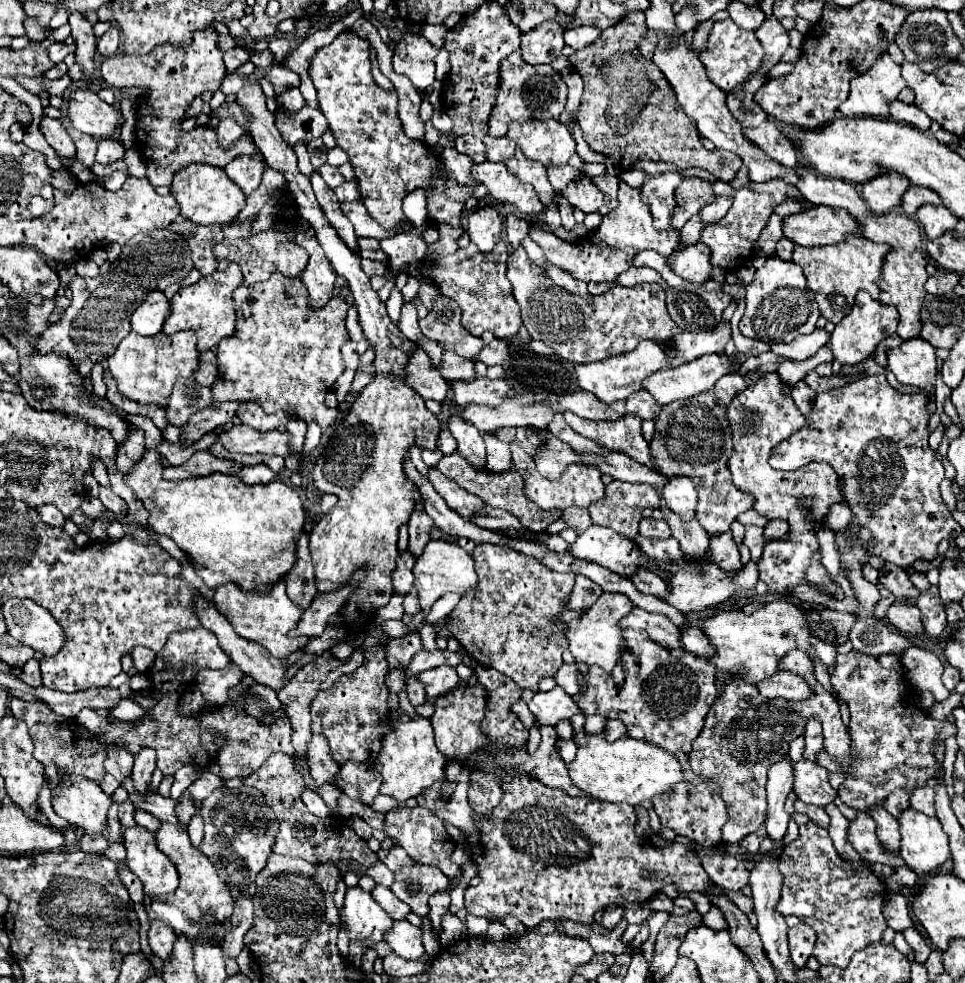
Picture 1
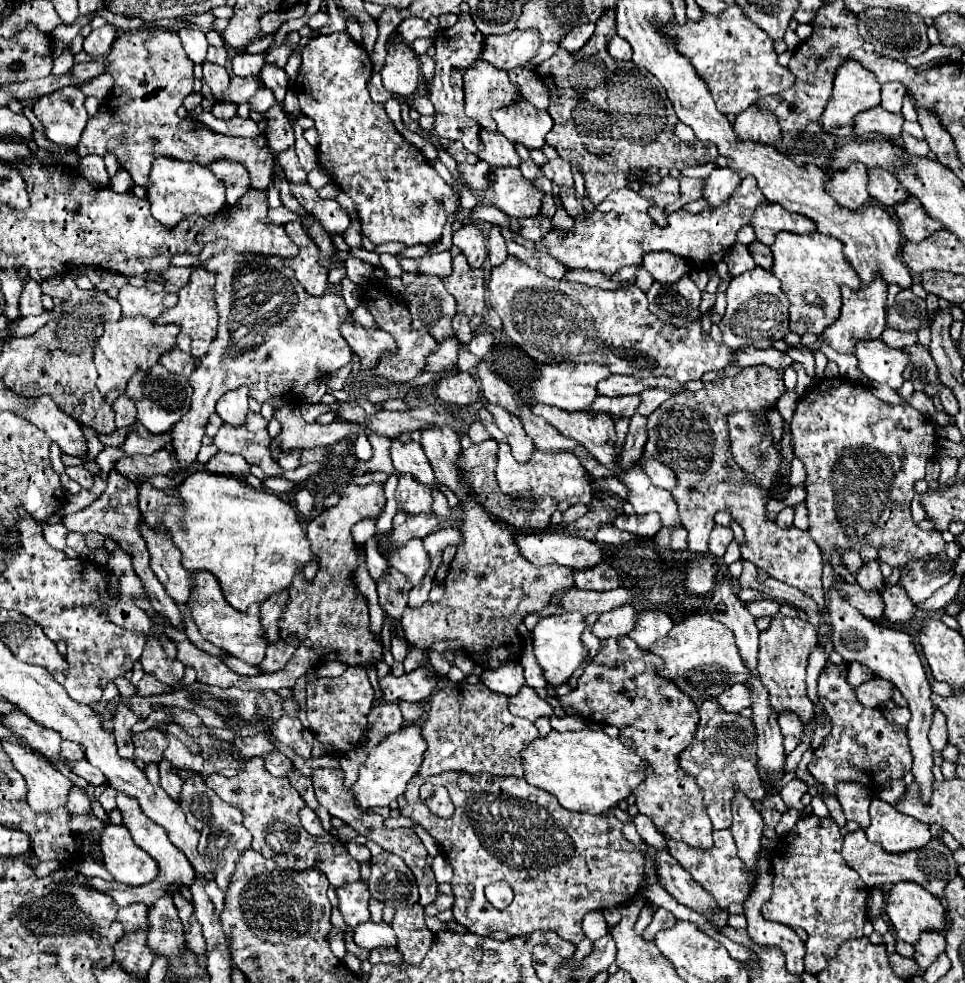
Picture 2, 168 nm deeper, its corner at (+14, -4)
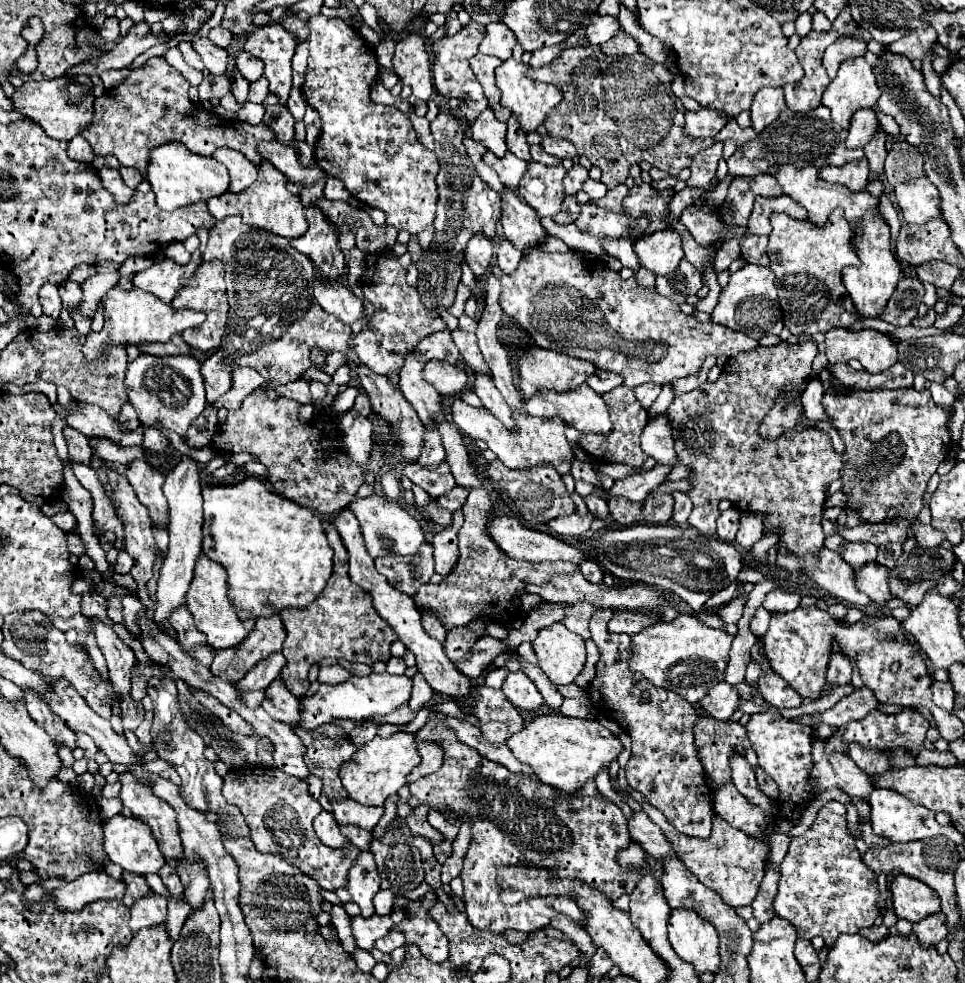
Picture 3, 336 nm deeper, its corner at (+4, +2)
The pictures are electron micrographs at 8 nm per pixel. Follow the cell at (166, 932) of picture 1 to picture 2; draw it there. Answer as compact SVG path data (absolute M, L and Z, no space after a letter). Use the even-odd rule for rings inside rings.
M136 904L136 906L126 906L118 910L118 920L124 928L126 934L130 932L150 932L150 922L148 922L148 908L144 904Z

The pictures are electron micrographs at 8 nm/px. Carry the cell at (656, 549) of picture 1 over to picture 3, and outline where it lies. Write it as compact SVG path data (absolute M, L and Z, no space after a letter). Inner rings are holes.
M586 496L584 502L586 502L586 506L588 506L588 510L592 514L596 514L600 518L608 518L610 516L608 514L608 508L606 508L606 502L602 498L598 498L598 496Z

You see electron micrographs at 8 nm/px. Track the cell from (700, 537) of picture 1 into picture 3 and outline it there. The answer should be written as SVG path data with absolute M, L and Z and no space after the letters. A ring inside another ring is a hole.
M586 384L566 390L566 392L556 392L556 390L540 390L538 396L524 398L524 408L532 416L560 416L566 424L574 426L578 432L594 432L594 434L608 434L612 424L608 416L608 408L604 400Z

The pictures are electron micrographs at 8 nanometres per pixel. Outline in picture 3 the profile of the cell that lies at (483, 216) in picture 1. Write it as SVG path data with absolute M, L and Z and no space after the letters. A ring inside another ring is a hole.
M474 236L474 240L470 240L468 248L464 250L464 262L470 266L470 270L476 274L476 278L480 278L480 276L484 276L484 272L488 272L492 254L494 254L492 242L486 240L484 236Z

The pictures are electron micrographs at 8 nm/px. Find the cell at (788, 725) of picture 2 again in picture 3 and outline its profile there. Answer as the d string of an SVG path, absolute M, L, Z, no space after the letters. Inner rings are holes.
M762 672L758 678L758 688L766 702L778 708L796 708L802 704L802 698L786 680L782 680L776 672Z

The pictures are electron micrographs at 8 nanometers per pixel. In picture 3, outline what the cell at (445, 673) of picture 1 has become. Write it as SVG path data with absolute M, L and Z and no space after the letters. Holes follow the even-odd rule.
M388 672L382 674L370 674L364 678L352 676L342 684L328 686L320 684L318 692L312 696L306 696L300 700L300 726L306 730L314 730L318 726L330 724L332 720L354 720L360 722L372 714L388 714L396 710L398 706L406 704L410 700L412 692L412 680L406 676L390 676Z

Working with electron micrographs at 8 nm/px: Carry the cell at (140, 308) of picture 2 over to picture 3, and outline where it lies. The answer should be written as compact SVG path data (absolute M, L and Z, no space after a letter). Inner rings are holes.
M198 250L192 256L194 258L188 264L182 266L182 264L176 264L172 258L164 256L162 252L158 252L154 256L156 262L150 268L138 272L132 282L138 288L142 288L146 292L152 292L154 296L158 296L162 302L170 304L172 298L174 298L174 294L182 286L182 280L190 278L196 272L196 268L200 266L200 262L202 262L202 254Z

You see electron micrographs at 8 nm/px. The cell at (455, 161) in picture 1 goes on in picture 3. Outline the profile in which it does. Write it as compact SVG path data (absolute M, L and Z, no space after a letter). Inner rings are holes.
M486 152L486 154L484 154L484 162L490 164L490 166L496 170L496 174L500 176L500 182L502 182L504 186L514 188L514 190L518 188L520 178L522 178L524 172L528 170L528 162L516 158L512 152L506 152L502 158L494 156L492 152Z

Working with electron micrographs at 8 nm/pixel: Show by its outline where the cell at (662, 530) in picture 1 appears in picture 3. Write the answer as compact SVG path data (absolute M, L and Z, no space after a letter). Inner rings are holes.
M650 494L642 502L630 502L620 496L608 500L608 512L620 526L630 524L666 524L672 518L674 498L670 494Z

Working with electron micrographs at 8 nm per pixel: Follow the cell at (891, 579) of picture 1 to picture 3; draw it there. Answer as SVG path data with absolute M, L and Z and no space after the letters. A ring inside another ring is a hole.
M844 542L840 556L852 566L852 568L862 568L862 564L876 560L878 548L870 542Z

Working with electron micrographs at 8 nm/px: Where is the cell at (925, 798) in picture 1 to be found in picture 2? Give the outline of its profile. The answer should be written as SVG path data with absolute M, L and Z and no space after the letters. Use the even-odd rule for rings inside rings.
M900 780L900 782L892 782L892 786L888 786L888 790L882 790L880 800L896 806L904 796L906 796L906 784Z

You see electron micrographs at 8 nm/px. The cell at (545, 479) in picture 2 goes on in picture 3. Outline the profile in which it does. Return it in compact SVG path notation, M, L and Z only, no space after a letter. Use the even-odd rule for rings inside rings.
M456 398L454 404L452 404L454 424L464 434L468 434L470 438L484 440L488 444L488 448L498 456L498 460L504 462L504 466L514 468L514 470L522 470L522 468L532 468L534 464L548 462L558 470L558 474L570 472L570 464L574 460L574 450L564 436L564 422L558 416L554 416L554 418L534 418L534 416L528 416L528 414L522 414L522 412L512 412L512 418L516 422L514 430L506 428L496 416L486 412L484 406L474 408L474 406L462 402L460 398Z

